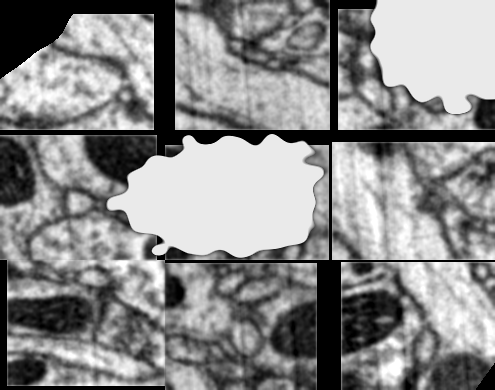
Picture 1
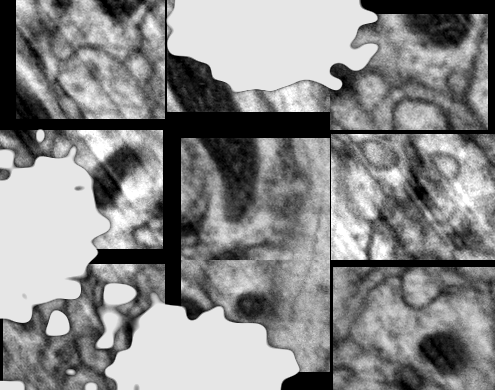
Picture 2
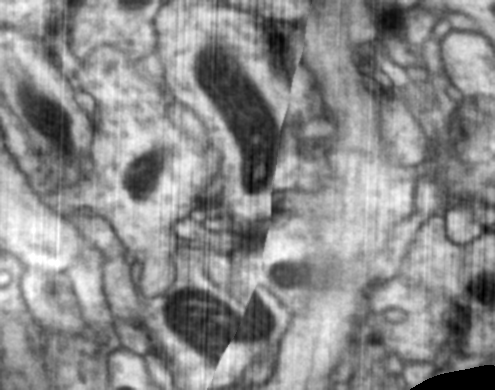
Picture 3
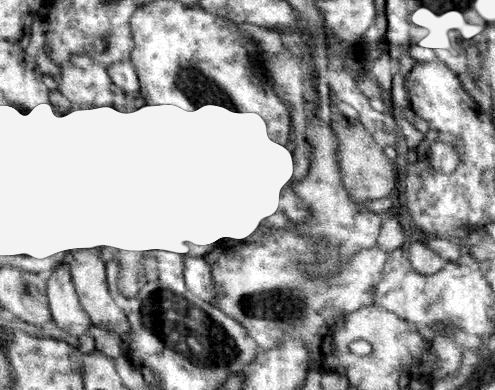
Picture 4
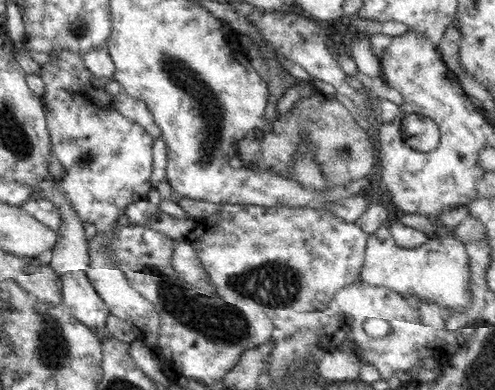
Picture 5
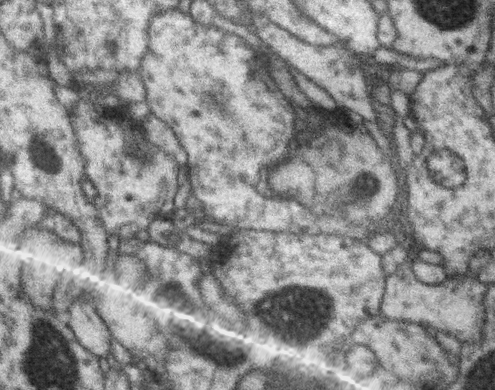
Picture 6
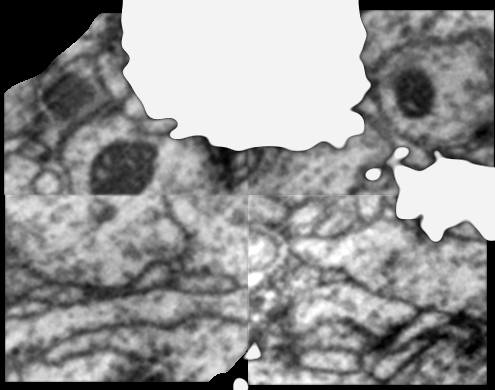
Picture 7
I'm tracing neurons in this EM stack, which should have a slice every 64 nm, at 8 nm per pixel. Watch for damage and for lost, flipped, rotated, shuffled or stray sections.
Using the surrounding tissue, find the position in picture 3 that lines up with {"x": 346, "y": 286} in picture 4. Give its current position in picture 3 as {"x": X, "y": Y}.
{"x": 380, "y": 254}

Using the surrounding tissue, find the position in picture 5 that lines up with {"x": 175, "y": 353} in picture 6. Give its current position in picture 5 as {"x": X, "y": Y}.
{"x": 174, "y": 328}

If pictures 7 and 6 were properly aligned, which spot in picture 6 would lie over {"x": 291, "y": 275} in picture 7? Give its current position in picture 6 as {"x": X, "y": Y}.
{"x": 125, "y": 228}

